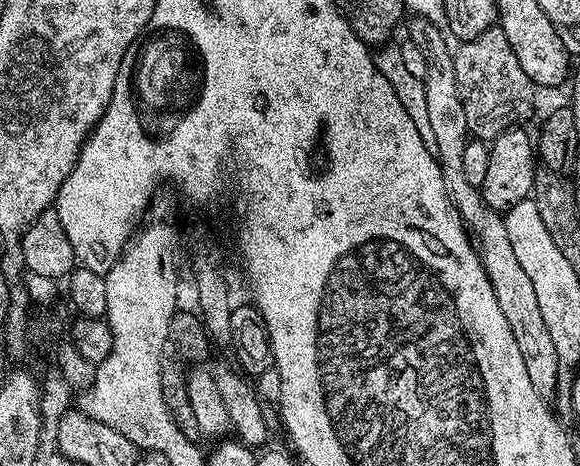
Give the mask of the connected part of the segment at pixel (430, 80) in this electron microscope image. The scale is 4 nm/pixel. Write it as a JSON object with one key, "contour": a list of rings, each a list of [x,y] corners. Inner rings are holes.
{"contour":[[[410,16],[408,21],[408,40],[413,41],[419,51],[423,51],[423,59],[427,63],[424,80],[427,115],[435,134],[431,145],[441,168],[447,195],[459,211],[461,222],[465,224],[476,244],[477,253],[487,271],[487,279],[491,279],[491,291],[495,291],[495,299],[507,319],[507,327],[511,327],[511,335],[515,335],[515,344],[523,355],[523,363],[527,367],[531,384],[541,397],[552,398],[557,392],[559,355],[555,355],[555,343],[547,332],[547,323],[543,323],[543,314],[539,311],[539,295],[535,295],[531,278],[527,276],[527,271],[523,271],[523,266],[511,247],[504,216],[498,210],[492,209],[485,201],[484,192],[478,186],[467,183],[467,175],[463,175],[463,150],[471,137],[467,127],[467,115],[459,99],[459,83],[455,83],[454,50],[447,47],[442,26],[433,25],[422,17]]]}

